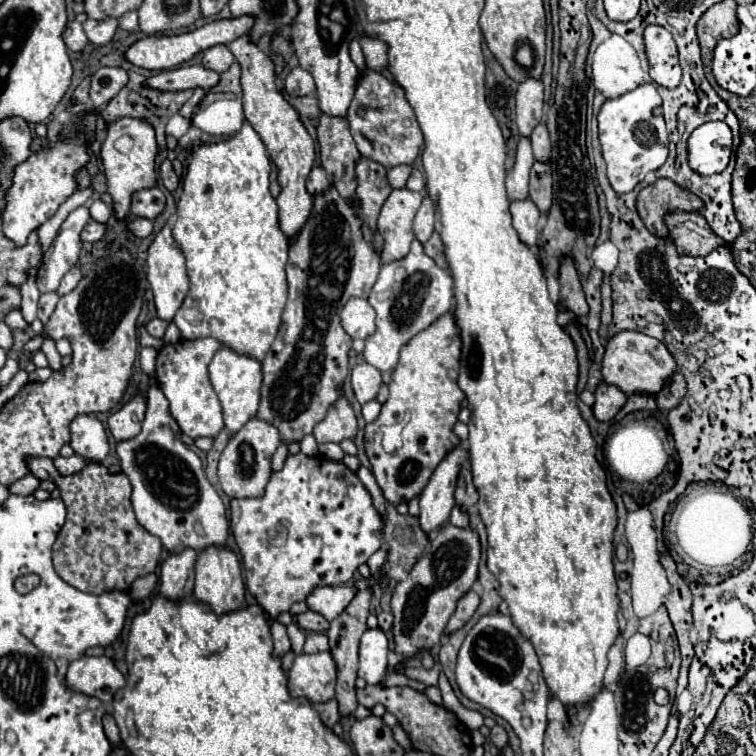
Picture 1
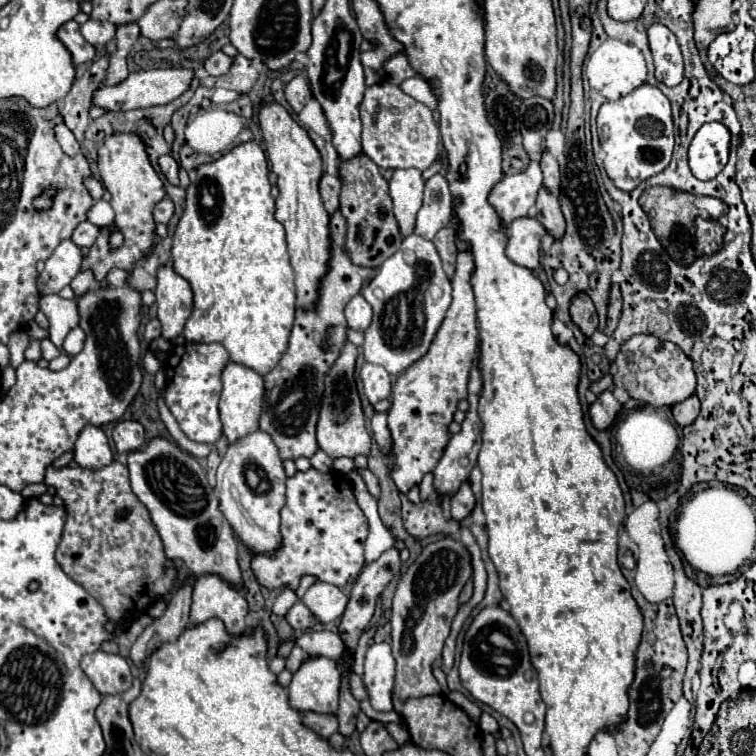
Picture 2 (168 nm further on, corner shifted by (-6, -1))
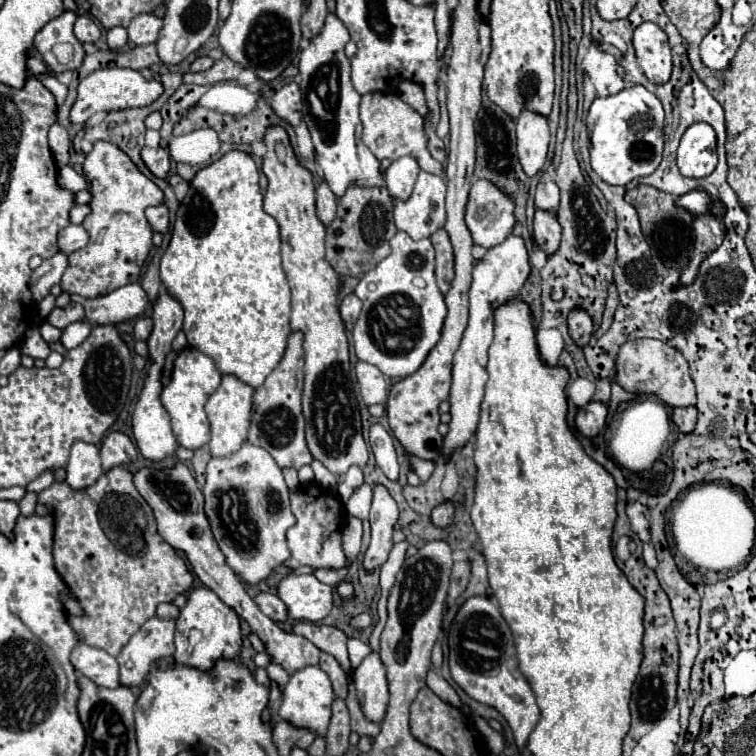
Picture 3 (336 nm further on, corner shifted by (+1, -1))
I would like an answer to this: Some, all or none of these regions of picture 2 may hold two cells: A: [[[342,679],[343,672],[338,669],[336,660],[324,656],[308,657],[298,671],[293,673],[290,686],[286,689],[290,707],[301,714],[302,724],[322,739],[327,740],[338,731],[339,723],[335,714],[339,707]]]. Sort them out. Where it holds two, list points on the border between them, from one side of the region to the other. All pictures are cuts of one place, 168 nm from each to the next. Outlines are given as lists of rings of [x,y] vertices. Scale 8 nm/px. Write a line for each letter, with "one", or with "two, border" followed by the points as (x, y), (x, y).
A: two, border (301, 714), (306, 711), (313, 711), (334, 715)

